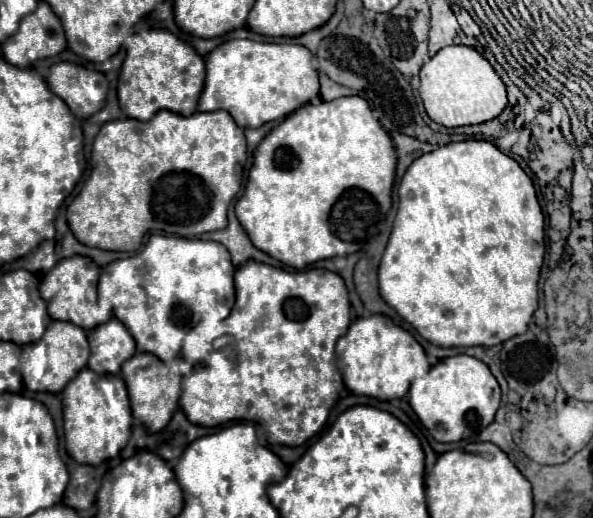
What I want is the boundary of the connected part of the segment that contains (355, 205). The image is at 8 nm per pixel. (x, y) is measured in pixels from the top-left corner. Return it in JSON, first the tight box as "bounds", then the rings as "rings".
{"bounds":[236,96,394,268],"rings":[[[346,96],[316,106],[304,104],[272,128],[258,144],[246,190],[236,202],[236,216],[258,250],[292,268],[304,268],[324,258],[346,256],[358,252],[364,242],[380,232],[380,224],[392,206],[394,170],[394,144],[372,116],[364,98]]]}

